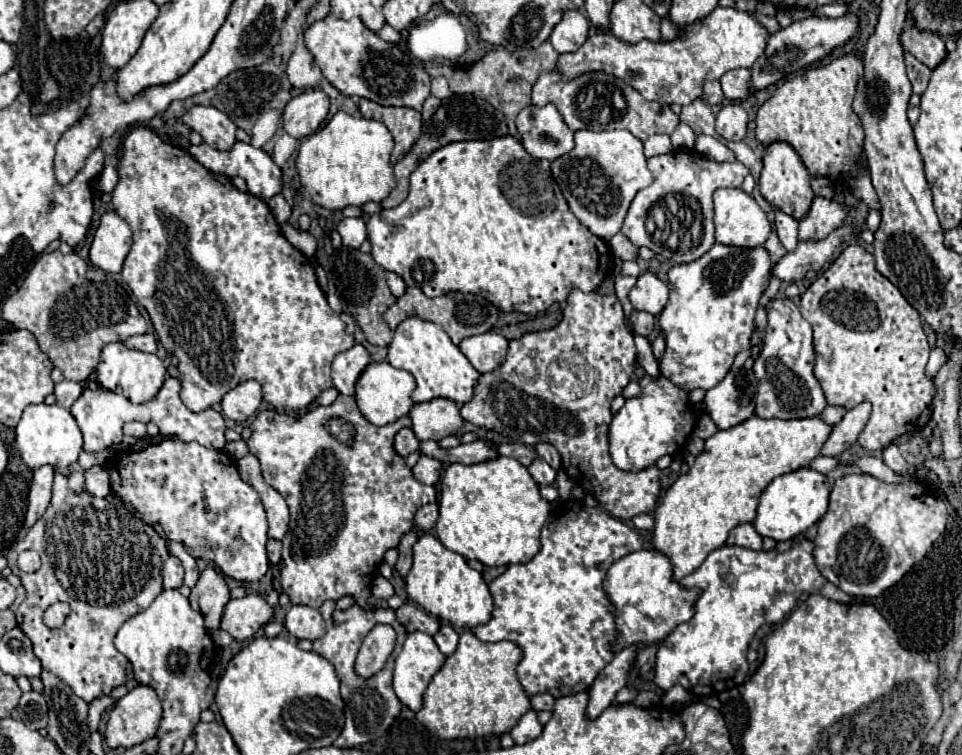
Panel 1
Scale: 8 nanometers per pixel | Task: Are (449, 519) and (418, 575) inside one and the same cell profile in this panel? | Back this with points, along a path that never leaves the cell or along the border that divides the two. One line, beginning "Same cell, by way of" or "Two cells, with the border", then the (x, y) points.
Two cells, with the border (437, 537), (444, 547), (454, 551), (454, 553), (459, 553), (467, 560)

